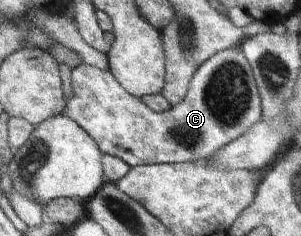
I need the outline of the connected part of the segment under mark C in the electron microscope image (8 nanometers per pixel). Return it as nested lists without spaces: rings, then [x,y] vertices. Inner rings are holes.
[[[239,46],[217,52],[202,63],[193,74],[183,101],[160,114],[151,111],[141,98],[125,91],[108,69],[99,70],[87,64],[73,68],[72,88],[73,95],[67,99],[65,115],[93,138],[103,154],[118,157],[131,168],[142,165],[208,161],[228,143],[245,135],[253,124],[261,120],[262,116],[258,84]]]

